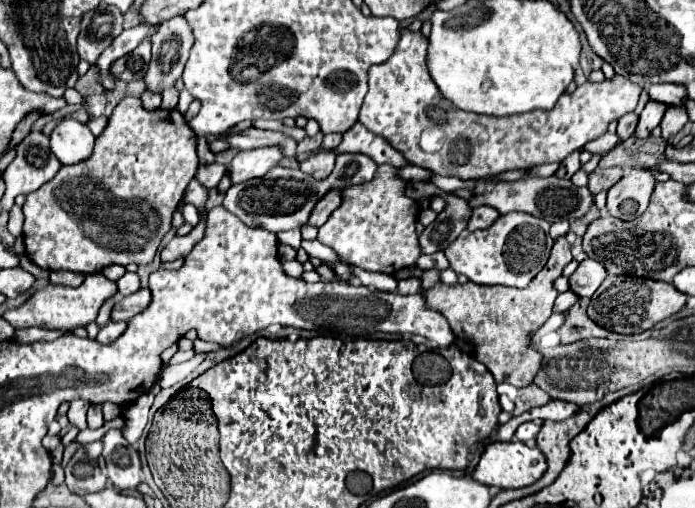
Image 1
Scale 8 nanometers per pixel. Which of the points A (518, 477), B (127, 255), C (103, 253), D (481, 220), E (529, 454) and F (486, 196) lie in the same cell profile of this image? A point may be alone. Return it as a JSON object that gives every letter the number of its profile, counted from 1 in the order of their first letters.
{"A":1,"B":2,"C":2,"D":3,"E":1,"F":4}

